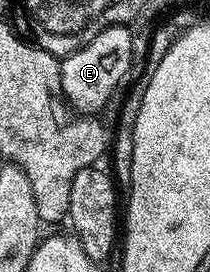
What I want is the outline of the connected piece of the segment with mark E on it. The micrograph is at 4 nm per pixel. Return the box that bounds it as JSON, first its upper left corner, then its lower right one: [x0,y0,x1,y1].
[59,25,133,115]

